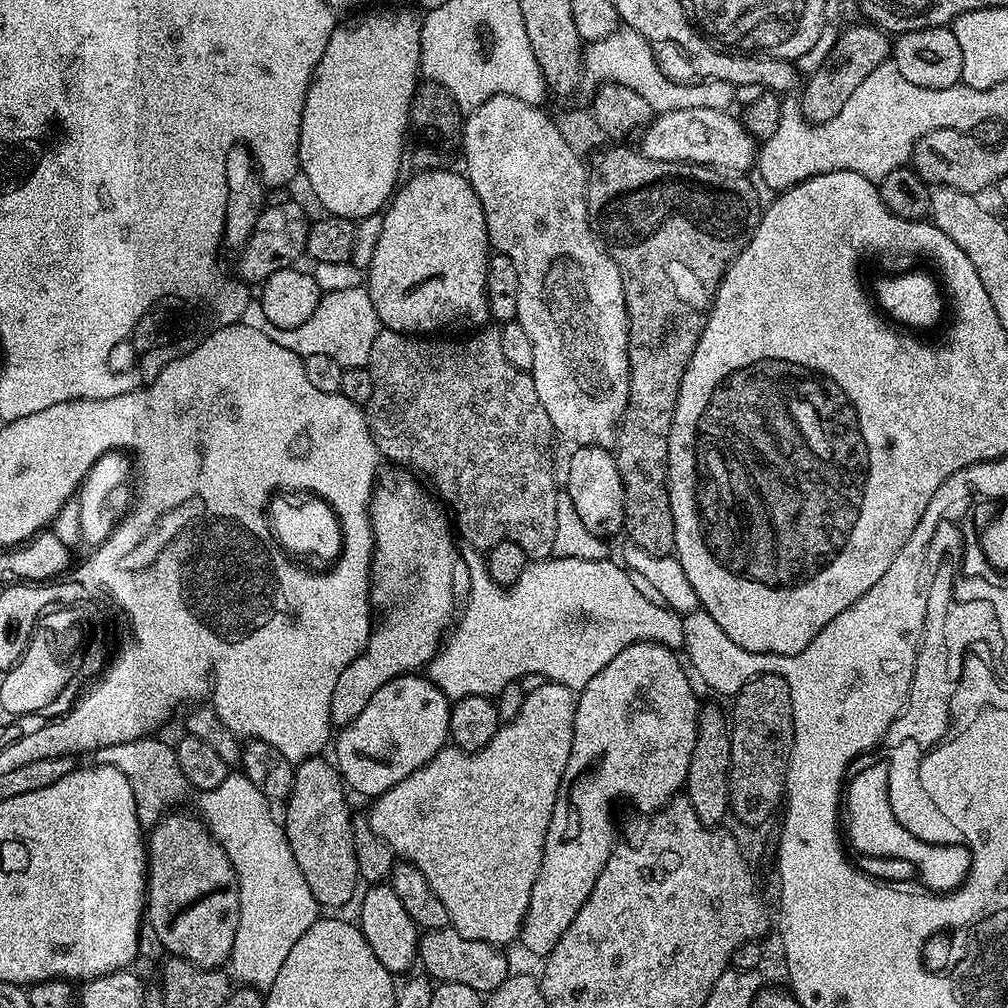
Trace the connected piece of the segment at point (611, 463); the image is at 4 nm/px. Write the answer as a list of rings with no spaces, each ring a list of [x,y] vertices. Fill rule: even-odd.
[[[576,446],[571,449],[572,457],[568,460],[568,489],[566,495],[570,502],[574,502],[574,510],[578,510],[578,518],[586,525],[590,534],[601,538],[613,538],[621,535],[624,528],[624,487],[622,478],[618,474],[615,455],[607,448],[593,448],[591,446]]]

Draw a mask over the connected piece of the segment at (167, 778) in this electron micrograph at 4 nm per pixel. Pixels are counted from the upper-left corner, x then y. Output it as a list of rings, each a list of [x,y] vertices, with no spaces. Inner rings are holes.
[[[156,738],[131,740],[114,746],[95,749],[94,760],[98,764],[109,764],[120,768],[122,774],[130,782],[134,794],[134,802],[138,810],[141,825],[148,826],[165,815],[187,792],[190,785],[178,766],[175,747],[171,743],[163,744]],[[172,804],[172,805],[171,805]]]

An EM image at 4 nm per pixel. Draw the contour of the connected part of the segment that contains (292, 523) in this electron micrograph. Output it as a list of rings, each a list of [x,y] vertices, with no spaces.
[[[290,491],[273,495],[269,499],[266,515],[277,544],[293,557],[301,561],[317,560],[320,566],[331,565],[339,558],[340,549],[344,546],[340,520],[321,496],[315,496],[312,492]]]

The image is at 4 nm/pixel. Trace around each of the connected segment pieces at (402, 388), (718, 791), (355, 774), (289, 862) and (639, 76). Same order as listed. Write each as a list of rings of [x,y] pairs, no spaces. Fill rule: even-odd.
[[[381,330],[374,338],[374,346],[370,346],[370,358],[366,365],[373,378],[373,390],[366,405],[368,429],[374,438],[374,446],[385,461],[396,460],[392,462],[407,466],[425,481],[432,480],[431,487],[446,505],[461,541],[464,539],[466,543],[472,544],[468,546],[476,550],[487,550],[503,540],[518,542],[518,546],[526,550],[529,561],[546,560],[552,556],[554,530],[558,530],[556,509],[558,489],[556,489],[556,480],[552,477],[552,468],[548,465],[548,456],[544,453],[544,435],[552,432],[552,423],[548,421],[546,410],[542,410],[542,402],[538,402],[538,390],[534,390],[531,371],[518,369],[506,360],[505,355],[502,354],[499,331],[484,331],[488,330],[473,331],[465,340],[440,340],[444,338],[421,338],[416,334]]]
[[[705,703],[696,718],[696,741],[684,788],[694,814],[709,826],[720,826],[730,812],[730,766],[732,765],[732,730],[729,717],[716,704]]]
[[[405,674],[395,676],[378,694],[374,694],[366,702],[366,706],[360,709],[358,718],[354,718],[349,724],[343,725],[340,732],[335,733],[334,748],[336,744],[336,757],[334,763],[339,769],[343,782],[351,791],[361,792],[367,798],[381,796],[390,786],[402,782],[414,770],[426,766],[434,754],[438,754],[440,749],[449,743],[448,723],[452,713],[448,695],[432,683],[424,674]]]
[[[230,774],[222,786],[200,792],[198,815],[226,850],[240,883],[240,917],[234,934],[230,972],[241,985],[257,990],[274,986],[286,954],[318,918],[318,905],[291,852],[283,823],[272,813],[269,797],[250,778]]]
[[[620,26],[609,36],[601,38],[604,42],[604,56],[590,56],[583,53],[582,64],[596,82],[621,84],[634,90],[634,94],[642,94],[646,102],[657,112],[670,110],[686,110],[687,108],[718,108],[721,110],[729,107],[734,100],[733,85],[717,80],[701,79],[700,84],[675,84],[670,77],[664,76],[662,69],[656,65],[656,56],[653,45],[649,44],[642,34],[632,28]]]

